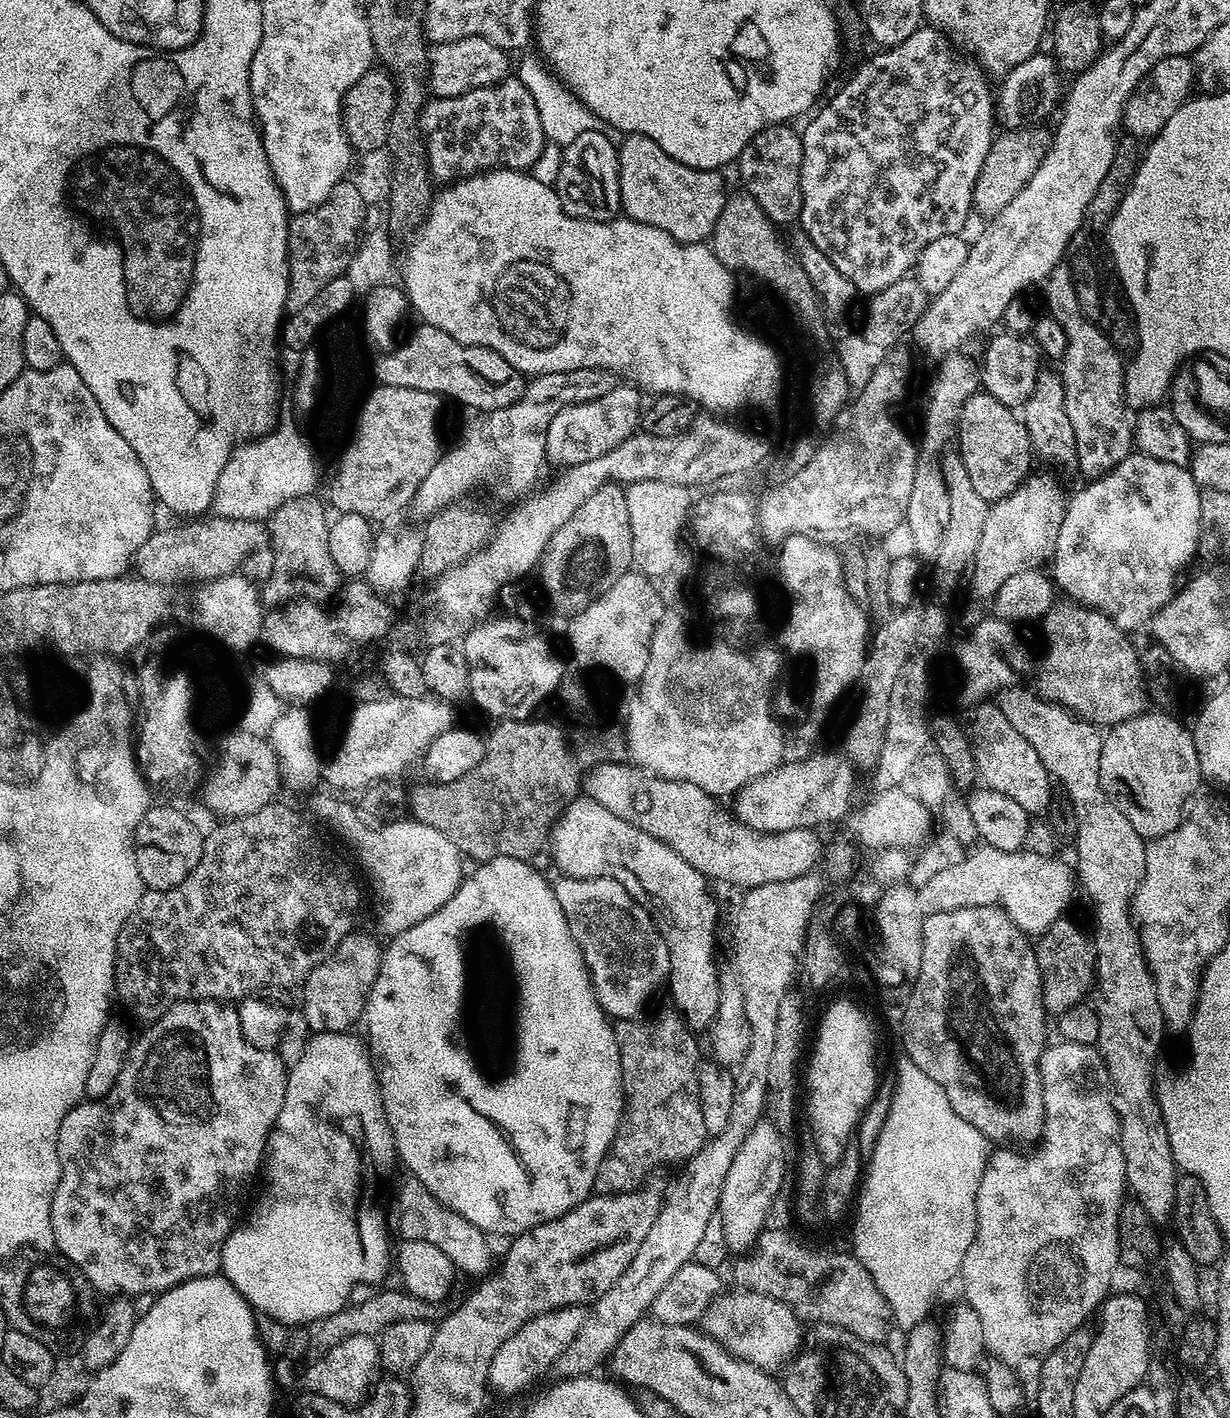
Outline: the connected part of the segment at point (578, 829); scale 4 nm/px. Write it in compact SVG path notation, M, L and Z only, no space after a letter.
M573 798L556 817L550 828L550 852L556 859L559 870L566 876L578 878L610 878L618 882L634 898L636 904L641 904L648 916L660 931L660 937L666 942L666 950L670 958L668 967L667 987L672 987L672 1000L682 1013L685 1021L693 1029L707 1029L716 1019L716 1012L722 1003L720 984L716 981L716 960L712 957L712 947L716 944L716 900L708 893L709 881L686 858L682 858L670 846L658 842L650 834L638 830L638 826L630 826L618 814L610 814L606 806L597 800Z

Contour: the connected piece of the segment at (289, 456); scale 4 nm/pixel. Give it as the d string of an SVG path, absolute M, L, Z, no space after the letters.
M264 434L259 438L261 440L253 444L241 443L232 449L232 457L216 477L210 496L216 507L215 515L234 519L268 518L282 506L282 502L311 496L317 491L316 464L312 461L314 452L303 439L285 438L280 434Z

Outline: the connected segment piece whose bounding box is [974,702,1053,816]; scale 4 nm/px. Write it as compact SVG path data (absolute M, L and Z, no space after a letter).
M979 705L976 714L976 736L974 735L975 767L987 787L1012 798L1030 816L1041 815L1050 804L1052 779L1034 751L1034 746L1022 737L1017 729L1002 714L999 705Z

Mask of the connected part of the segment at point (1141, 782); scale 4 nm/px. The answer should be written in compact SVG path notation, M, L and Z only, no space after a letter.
M1148 711L1113 724L1103 733L1100 778L1121 801L1128 800L1130 826L1140 836L1155 838L1180 825L1186 815L1186 805L1197 795L1196 787L1202 783L1202 775L1193 733L1174 717L1167 716L1167 711Z

